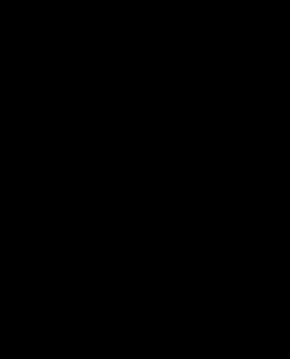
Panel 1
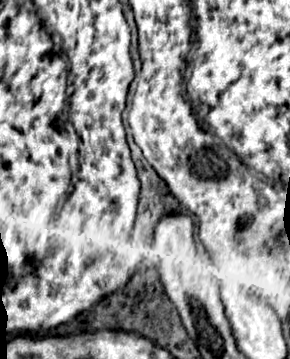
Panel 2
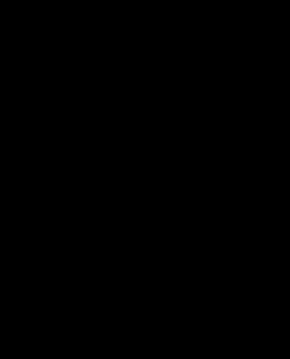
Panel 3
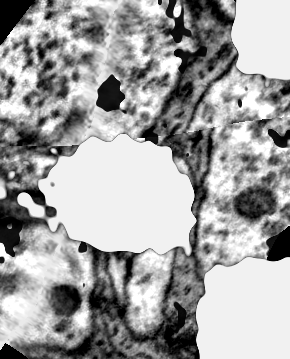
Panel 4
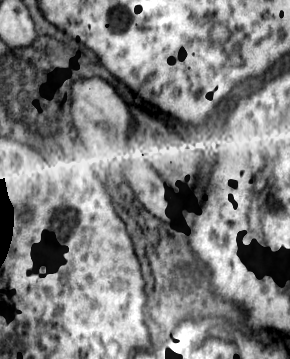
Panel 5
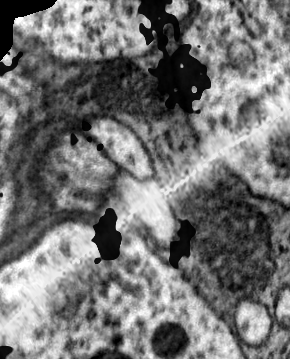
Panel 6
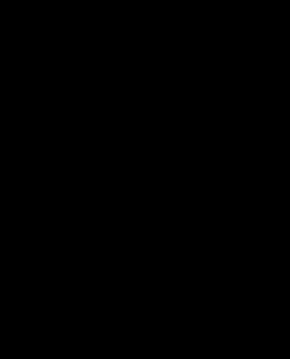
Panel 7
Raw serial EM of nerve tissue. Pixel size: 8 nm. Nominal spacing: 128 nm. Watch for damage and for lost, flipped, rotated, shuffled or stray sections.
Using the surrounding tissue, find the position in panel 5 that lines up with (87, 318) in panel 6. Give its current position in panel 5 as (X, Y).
(188, 33)

